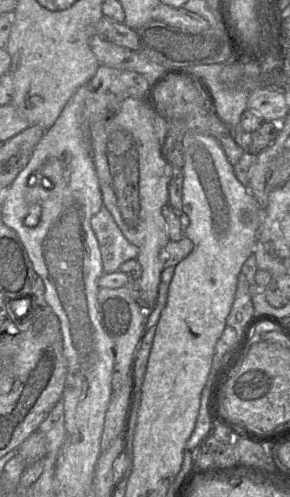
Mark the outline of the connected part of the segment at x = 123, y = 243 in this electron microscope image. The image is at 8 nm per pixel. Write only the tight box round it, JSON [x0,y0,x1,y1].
[90,206,138,274]

